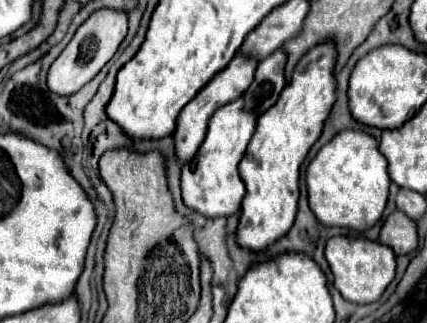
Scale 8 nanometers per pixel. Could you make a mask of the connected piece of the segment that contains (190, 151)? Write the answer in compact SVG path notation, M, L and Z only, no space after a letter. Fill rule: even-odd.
M240 55L234 57L230 61L230 65L226 69L222 69L220 73L216 73L216 77L180 111L178 125L176 125L176 131L174 131L174 151L176 151L176 157L178 157L180 163L188 163L196 155L196 151L198 151L198 147L204 141L204 135L208 131L208 121L210 121L212 113L216 109L224 107L226 103L242 97L242 93L252 83L254 69L256 69L256 61L250 61L248 57L240 57Z

